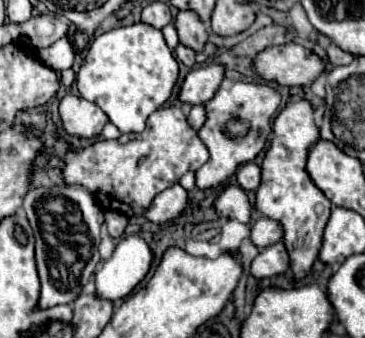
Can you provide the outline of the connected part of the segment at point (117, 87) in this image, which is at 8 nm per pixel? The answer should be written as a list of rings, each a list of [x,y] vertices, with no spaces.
[[[142,22],[98,36],[76,76],[80,96],[98,104],[120,132],[142,132],[148,116],[170,98],[176,80],[178,62],[166,46],[162,32]]]

